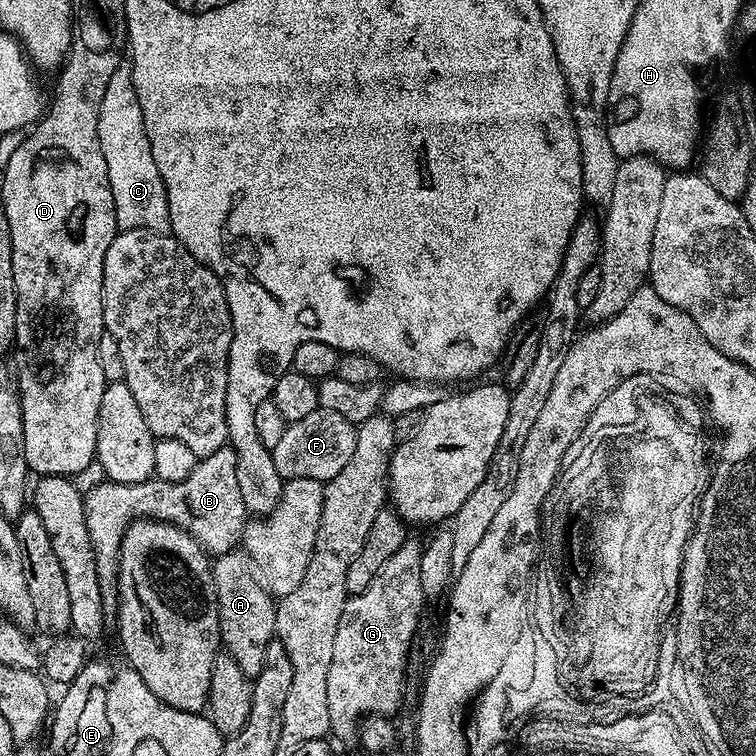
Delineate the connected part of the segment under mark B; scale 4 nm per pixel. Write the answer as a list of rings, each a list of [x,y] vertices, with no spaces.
[[[230,446],[214,450],[214,454],[197,459],[190,478],[182,482],[166,482],[151,479],[141,484],[115,484],[105,478],[90,491],[83,493],[86,530],[94,552],[94,566],[100,594],[104,599],[105,613],[116,611],[118,589],[116,576],[120,573],[120,543],[124,531],[133,520],[165,520],[177,524],[199,542],[205,552],[213,557],[239,549],[244,530],[250,523],[250,513],[242,502],[242,490],[238,490],[238,466],[236,451]]]

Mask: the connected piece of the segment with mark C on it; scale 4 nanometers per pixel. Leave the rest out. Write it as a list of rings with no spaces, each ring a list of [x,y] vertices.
[[[121,62],[110,82],[106,82],[106,94],[102,94],[98,110],[98,142],[102,146],[102,158],[106,158],[106,174],[114,194],[117,229],[171,233],[166,186],[154,162],[150,138],[146,138],[146,122],[142,122],[142,106],[138,106],[131,63]]]

